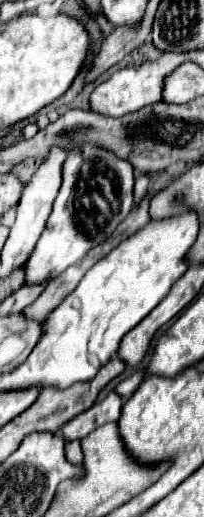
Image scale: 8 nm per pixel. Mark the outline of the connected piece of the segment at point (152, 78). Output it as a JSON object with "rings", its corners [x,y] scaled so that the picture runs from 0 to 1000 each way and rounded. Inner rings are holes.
{"rings":[[[828,101],[809,108],[789,108],[760,120],[701,120],[672,132],[632,128],[603,135],[574,135],[534,155],[515,155],[505,162],[485,162],[446,190],[436,190],[436,205],[456,217],[485,217],[505,224],[603,224],[623,217],[662,217],[701,205],[730,205],[770,193],[789,193],[789,170],[799,170],[799,151],[848,139],[848,132],[868,132],[887,120],[907,120],[907,104],[887,101]]]}

